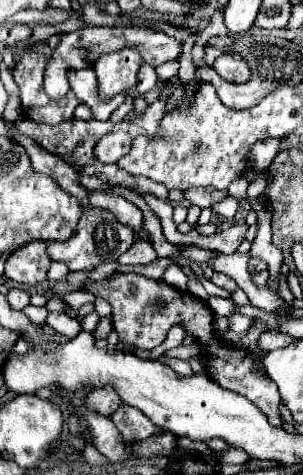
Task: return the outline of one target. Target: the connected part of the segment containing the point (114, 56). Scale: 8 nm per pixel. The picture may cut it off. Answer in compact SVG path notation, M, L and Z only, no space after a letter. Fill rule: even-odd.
M134 48L102 54L94 64L100 86L100 98L108 102L116 94L136 86L136 74L140 64L144 64L144 58Z

